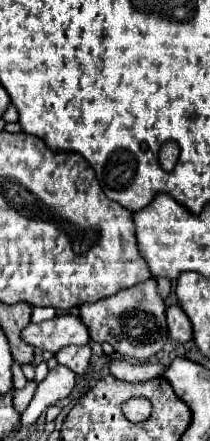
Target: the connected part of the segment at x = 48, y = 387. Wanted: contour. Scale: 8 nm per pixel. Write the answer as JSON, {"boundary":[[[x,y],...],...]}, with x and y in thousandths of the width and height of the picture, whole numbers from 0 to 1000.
{"boundary":[[[300,828],[243,837],[224,846],[224,855],[186,868],[167,900],[148,905],[138,923],[110,932],[110,950],[100,964],[157,964],[186,941],[233,927],[243,918],[262,918],[271,909],[310,905],[357,878],[357,846]]]}

